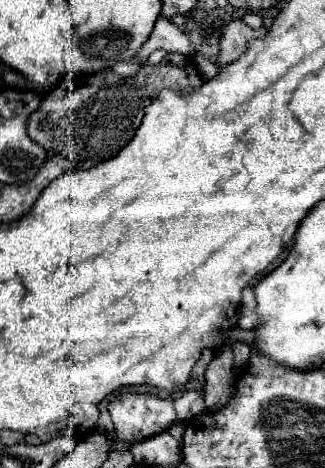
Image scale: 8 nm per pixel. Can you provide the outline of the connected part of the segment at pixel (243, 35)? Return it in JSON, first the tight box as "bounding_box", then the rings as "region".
{"bounding_box":[218,20,266,66],"region":[[[232,20],[226,24],[224,32],[222,32],[222,40],[220,40],[220,54],[218,54],[218,64],[226,66],[230,62],[234,62],[238,56],[244,54],[248,40],[252,38],[264,38],[266,36],[266,28],[250,28],[248,24],[244,24],[242,20]]]}

